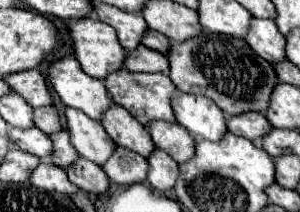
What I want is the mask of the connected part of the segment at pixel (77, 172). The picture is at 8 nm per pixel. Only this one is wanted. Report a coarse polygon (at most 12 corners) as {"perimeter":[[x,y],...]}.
{"perimeter":[[79,157],[65,173],[73,185],[95,195],[109,193],[103,169]]}

